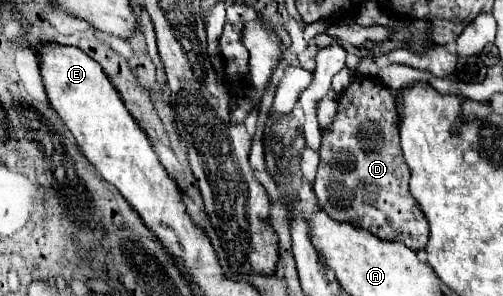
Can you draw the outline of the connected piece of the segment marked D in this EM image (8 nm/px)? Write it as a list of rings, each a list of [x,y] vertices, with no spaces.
[[[354,78],[340,94],[332,130],[322,136],[314,192],[318,206],[332,220],[364,228],[380,240],[402,242],[418,252],[428,242],[428,220],[408,190],[410,170],[400,150],[396,120],[392,92],[376,78]]]

